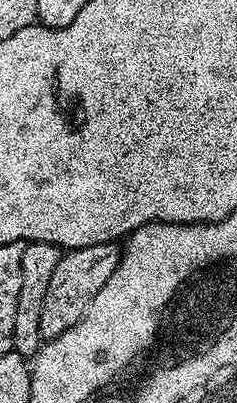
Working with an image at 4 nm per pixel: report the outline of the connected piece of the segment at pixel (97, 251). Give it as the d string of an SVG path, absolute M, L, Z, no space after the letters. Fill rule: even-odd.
M111 243L71 248L62 255L59 266L55 266L55 271L51 273L47 295L43 298L43 314L39 317L42 341L59 338L59 334L71 330L71 326L81 320L85 307L93 301L95 294L99 294L99 290L103 290L107 278L115 274L121 254L122 249Z

